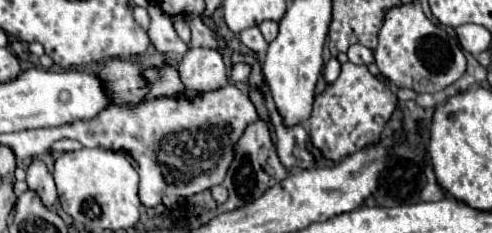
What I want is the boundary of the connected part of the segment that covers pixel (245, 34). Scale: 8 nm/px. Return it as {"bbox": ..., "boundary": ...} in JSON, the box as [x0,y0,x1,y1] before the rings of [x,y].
{"bbox":[239,26,269,54],"boundary":[[[257,26],[239,32],[239,40],[241,40],[243,46],[247,46],[249,50],[253,50],[255,54],[265,54],[265,52],[267,52],[267,46],[269,46],[269,44],[263,40],[263,34],[259,32]]]}

